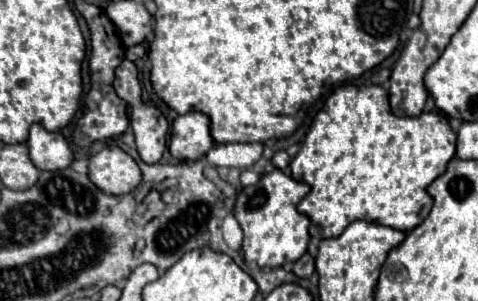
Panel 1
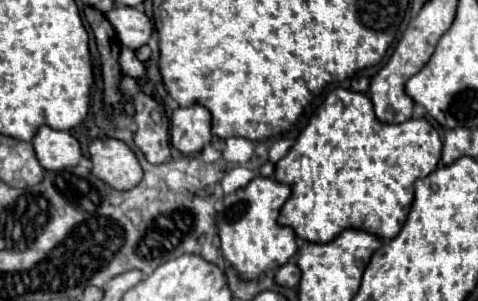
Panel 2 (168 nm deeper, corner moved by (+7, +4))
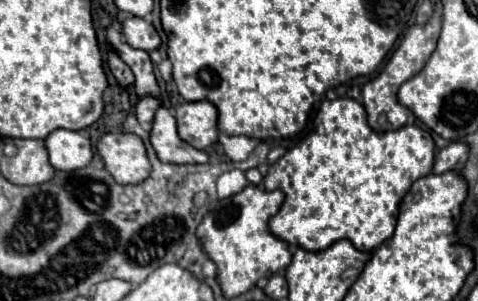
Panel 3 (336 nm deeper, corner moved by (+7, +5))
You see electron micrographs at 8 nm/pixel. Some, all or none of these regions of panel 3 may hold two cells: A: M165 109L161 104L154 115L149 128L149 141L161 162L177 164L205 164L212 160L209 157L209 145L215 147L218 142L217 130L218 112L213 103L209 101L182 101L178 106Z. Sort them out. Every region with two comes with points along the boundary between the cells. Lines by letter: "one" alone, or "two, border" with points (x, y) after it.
A: two, border (172, 109), (177, 133), (192, 146), (208, 151)

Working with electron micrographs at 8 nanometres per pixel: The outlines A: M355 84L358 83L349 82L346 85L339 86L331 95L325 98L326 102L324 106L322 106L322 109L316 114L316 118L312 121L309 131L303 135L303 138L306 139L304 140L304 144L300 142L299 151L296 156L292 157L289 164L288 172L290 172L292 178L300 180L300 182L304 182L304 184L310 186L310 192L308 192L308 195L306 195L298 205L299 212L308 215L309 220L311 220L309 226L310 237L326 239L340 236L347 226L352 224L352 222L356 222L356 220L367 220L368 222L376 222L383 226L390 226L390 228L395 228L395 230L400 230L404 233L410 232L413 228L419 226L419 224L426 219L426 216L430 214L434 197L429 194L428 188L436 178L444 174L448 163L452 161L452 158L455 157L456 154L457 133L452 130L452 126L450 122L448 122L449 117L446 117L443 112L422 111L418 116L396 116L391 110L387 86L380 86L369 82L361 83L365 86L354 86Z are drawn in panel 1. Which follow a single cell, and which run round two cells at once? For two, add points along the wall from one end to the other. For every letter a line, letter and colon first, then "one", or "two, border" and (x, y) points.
A: one

